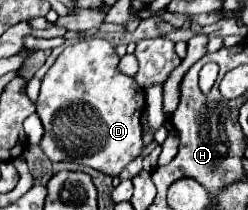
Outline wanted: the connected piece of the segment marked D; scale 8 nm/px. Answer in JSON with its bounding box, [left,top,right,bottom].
[36,37,146,177]

